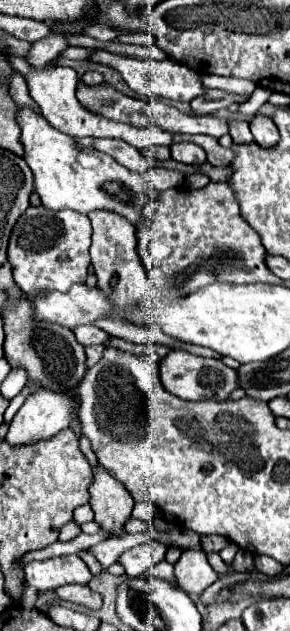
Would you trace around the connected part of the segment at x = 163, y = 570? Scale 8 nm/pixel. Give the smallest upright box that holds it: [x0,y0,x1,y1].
[150,560,177,586]

